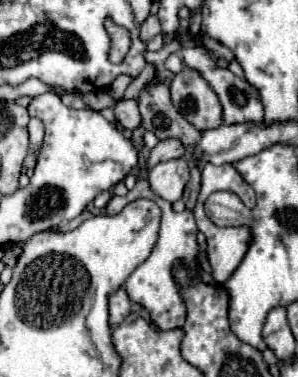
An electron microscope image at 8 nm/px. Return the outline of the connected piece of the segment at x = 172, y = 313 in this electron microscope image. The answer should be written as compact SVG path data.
M139 178L135 188L129 190L127 196L113 196L107 204L107 214L119 214L119 210L123 210L127 206L127 202L133 202L137 198L149 198L153 202L157 202L157 206L161 208L163 216L161 216L161 230L159 230L159 240L151 252L151 256L139 264L131 276L125 280L125 290L129 294L129 298L137 304L141 304L153 324L159 330L173 330L173 328L181 328L185 324L185 302L181 298L181 286L173 274L175 268L185 268L191 272L191 284L197 284L199 276L201 276L201 258L199 258L199 246L197 246L197 226L195 226L195 218L193 212L185 210L185 212L175 212L171 208L171 204L159 196L155 196L149 188L149 182L145 178Z

